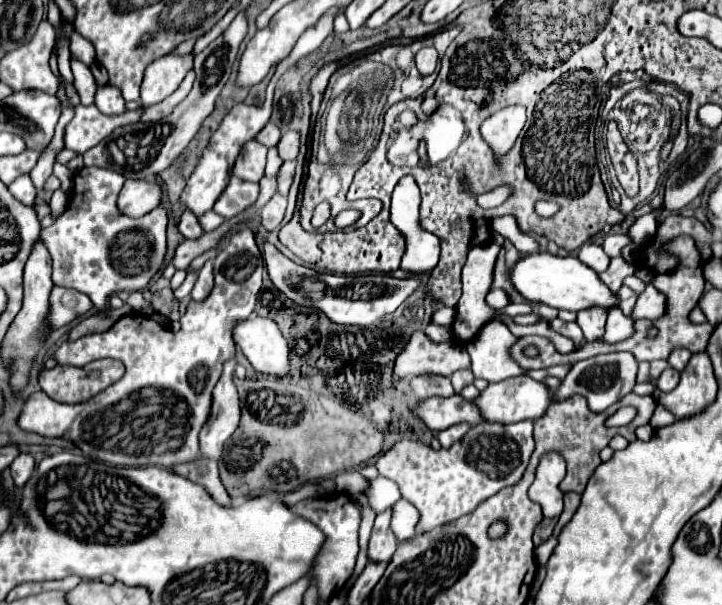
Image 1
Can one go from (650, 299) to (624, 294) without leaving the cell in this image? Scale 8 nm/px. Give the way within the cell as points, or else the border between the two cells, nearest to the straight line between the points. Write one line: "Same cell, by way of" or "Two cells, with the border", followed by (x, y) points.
Two cells, with the border (630, 318), (634, 305), (636, 304), (636, 301), (638, 300), (639, 296)

